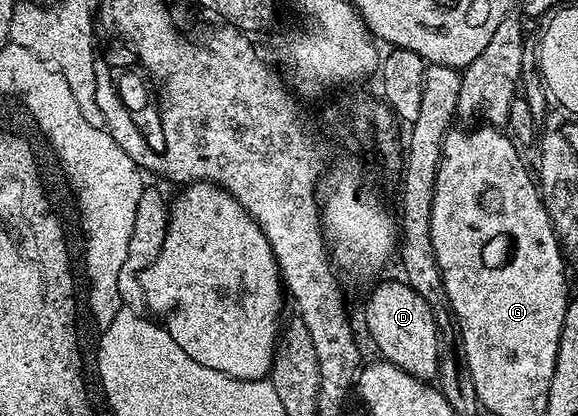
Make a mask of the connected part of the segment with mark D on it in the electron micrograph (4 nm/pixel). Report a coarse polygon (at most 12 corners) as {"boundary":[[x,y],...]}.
{"boundary":[[402,279],[363,316],[378,355],[418,380],[439,374],[439,327]]}

